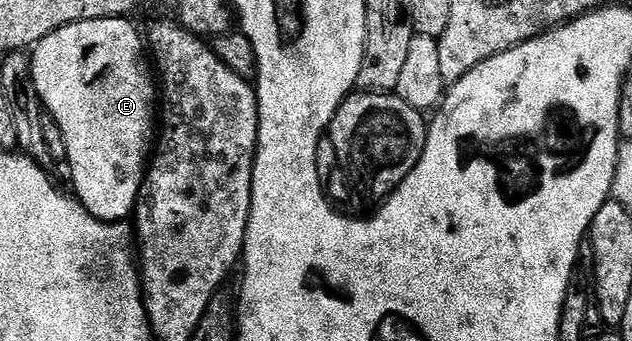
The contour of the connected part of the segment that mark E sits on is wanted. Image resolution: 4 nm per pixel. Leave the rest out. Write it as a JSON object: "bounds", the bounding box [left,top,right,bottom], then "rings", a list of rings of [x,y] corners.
{"bounds":[30,16,158,222],"rings":[[[111,16],[110,18],[106,18],[105,20],[83,20],[82,22],[74,22],[70,26],[66,26],[65,28],[59,28],[58,30],[54,30],[50,33],[46,38],[42,38],[39,44],[36,45],[34,51],[31,53],[30,59],[32,62],[32,73],[34,74],[34,86],[38,90],[38,94],[40,95],[40,103],[44,105],[47,115],[52,116],[58,122],[58,126],[62,130],[62,134],[66,138],[66,150],[68,151],[68,159],[66,161],[67,167],[72,167],[72,184],[76,188],[80,188],[80,192],[78,191],[78,199],[81,204],[84,205],[85,208],[88,209],[89,214],[91,214],[94,218],[98,218],[99,220],[107,220],[109,222],[124,222],[129,219],[136,211],[136,200],[140,196],[140,187],[144,184],[144,177],[146,175],[146,156],[144,160],[144,151],[148,148],[148,139],[153,139],[154,136],[154,124],[152,128],[152,115],[157,115],[158,112],[158,88],[154,83],[154,72],[150,67],[149,57],[146,55],[146,44],[142,39],[142,32],[139,32],[138,29],[135,28],[134,25],[131,24],[131,19],[121,18],[119,16]]]}

